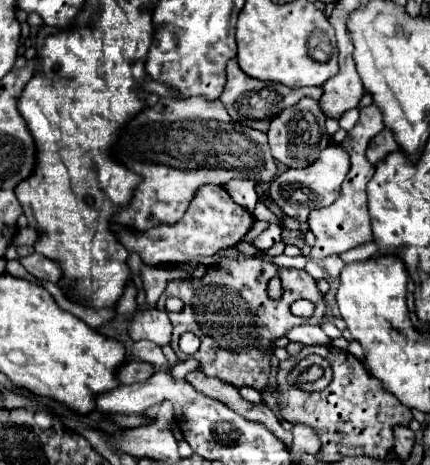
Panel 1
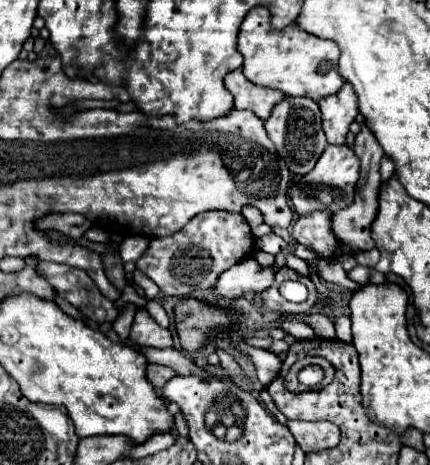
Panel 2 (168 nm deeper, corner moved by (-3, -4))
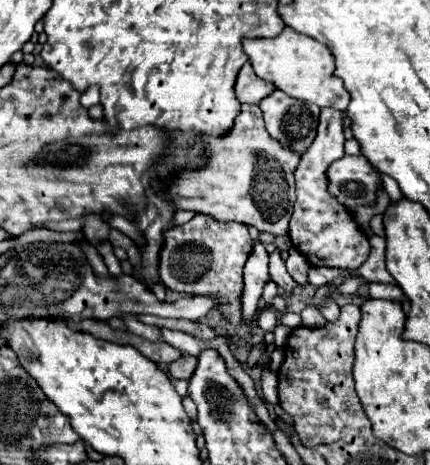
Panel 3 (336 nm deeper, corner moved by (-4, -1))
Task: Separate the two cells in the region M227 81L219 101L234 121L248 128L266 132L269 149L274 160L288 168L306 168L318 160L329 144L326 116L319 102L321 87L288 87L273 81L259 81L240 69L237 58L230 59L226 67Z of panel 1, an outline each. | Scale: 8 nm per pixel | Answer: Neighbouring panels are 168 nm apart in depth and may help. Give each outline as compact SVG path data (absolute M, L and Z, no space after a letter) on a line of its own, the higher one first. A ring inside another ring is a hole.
M237 58L230 59L225 70L227 81L219 101L223 103L224 108L234 121L238 121L241 125L247 125L248 128L259 129L260 132L268 132L268 126L271 125L274 117L282 110L292 108L303 97L310 97L320 102L323 94L321 87L288 87L273 81L253 79L240 69Z
M303 97L292 108L286 108L274 117L266 132L269 149L274 160L283 163L288 168L306 168L318 160L329 144L326 130L326 116L319 102L310 97Z

